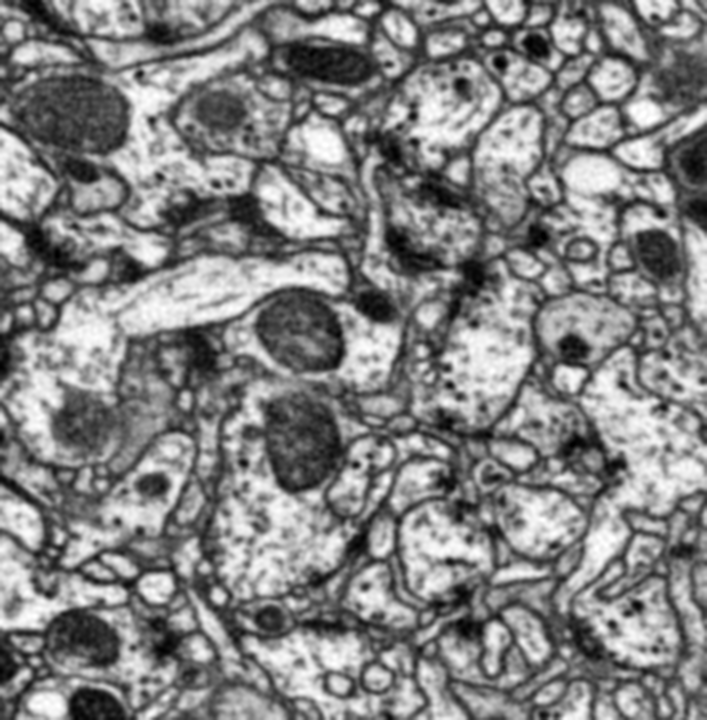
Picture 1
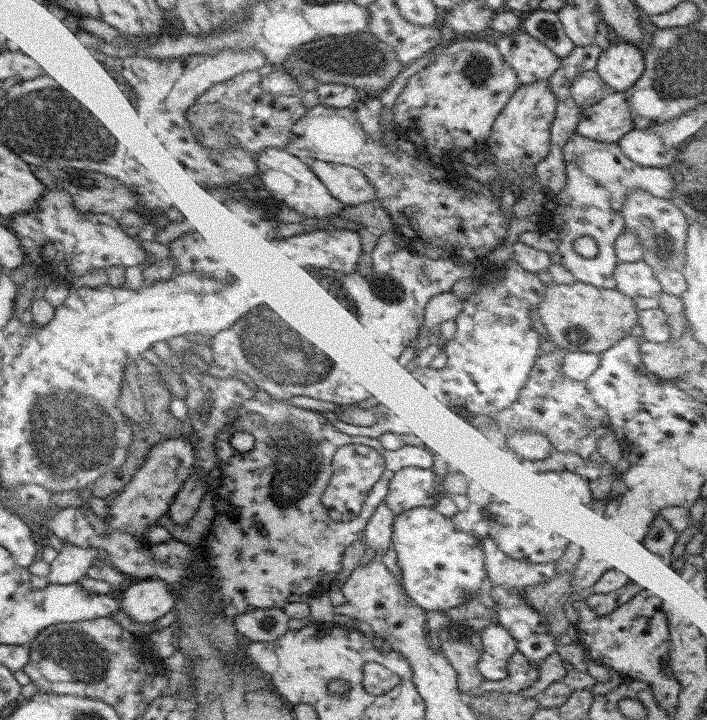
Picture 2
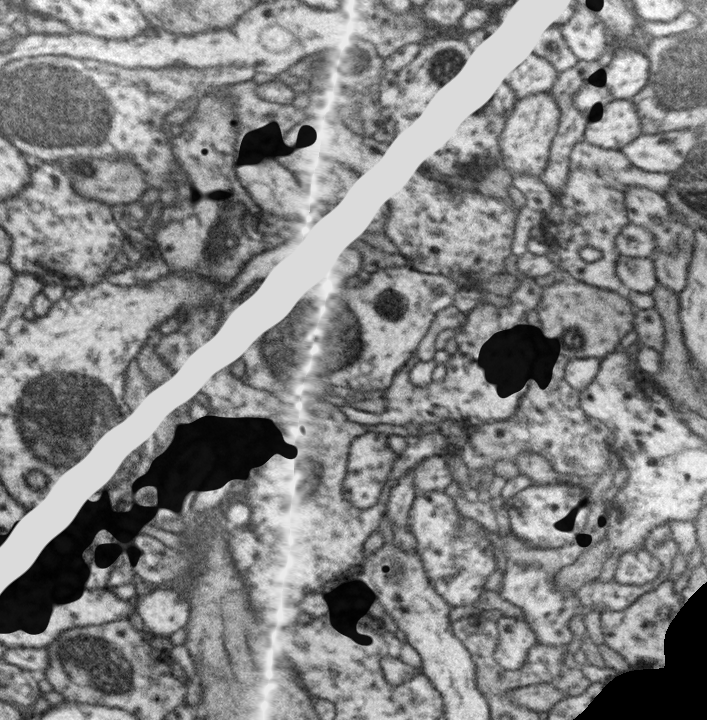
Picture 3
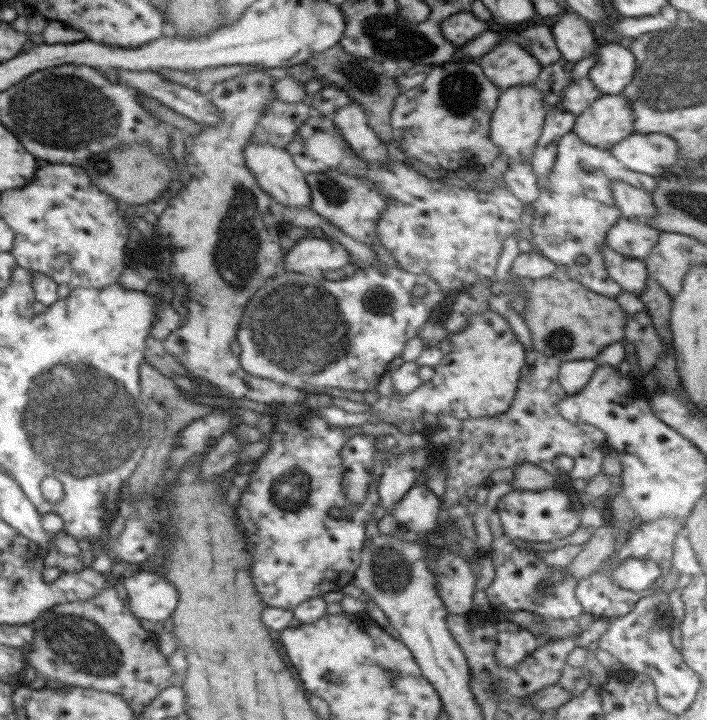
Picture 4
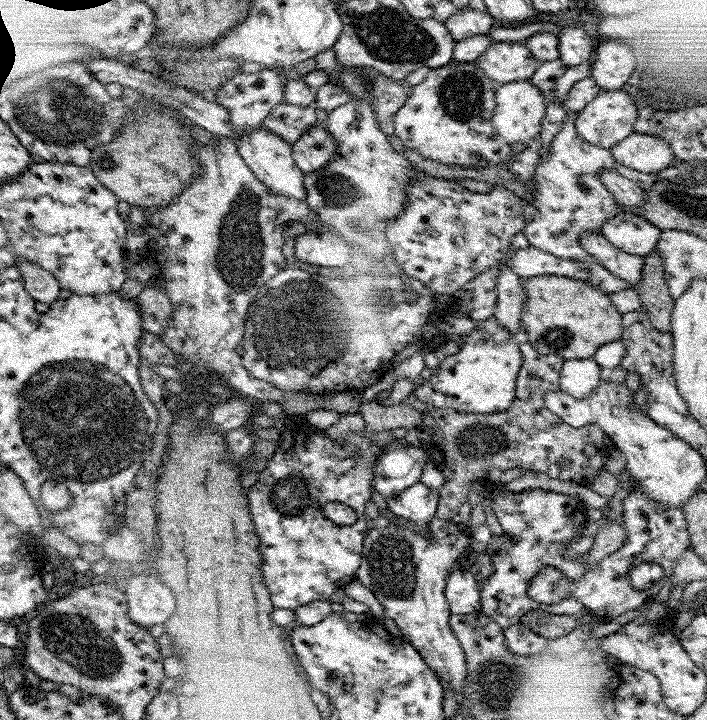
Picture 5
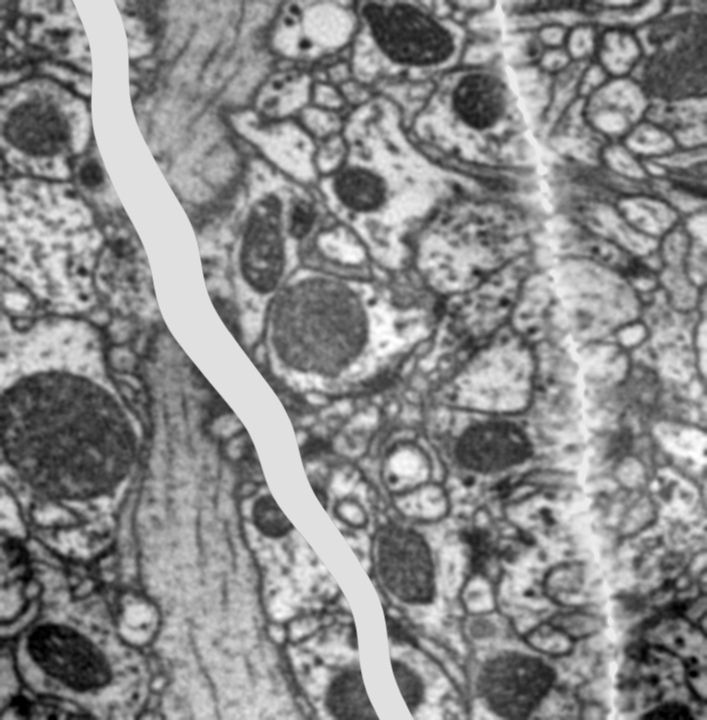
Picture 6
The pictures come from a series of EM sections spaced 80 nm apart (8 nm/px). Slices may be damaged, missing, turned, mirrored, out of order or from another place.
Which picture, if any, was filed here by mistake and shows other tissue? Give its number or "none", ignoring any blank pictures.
none

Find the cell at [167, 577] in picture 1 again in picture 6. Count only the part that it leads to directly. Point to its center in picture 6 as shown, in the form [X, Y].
[136, 621]

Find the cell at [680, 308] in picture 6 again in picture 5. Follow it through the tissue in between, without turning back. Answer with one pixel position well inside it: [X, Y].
[652, 292]

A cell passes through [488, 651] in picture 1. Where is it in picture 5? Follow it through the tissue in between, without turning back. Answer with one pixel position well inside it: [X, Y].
[520, 641]

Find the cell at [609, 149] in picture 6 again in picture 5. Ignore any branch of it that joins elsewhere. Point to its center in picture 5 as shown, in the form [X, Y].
[625, 192]

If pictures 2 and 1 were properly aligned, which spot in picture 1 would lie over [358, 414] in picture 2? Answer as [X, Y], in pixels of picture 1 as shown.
[369, 402]

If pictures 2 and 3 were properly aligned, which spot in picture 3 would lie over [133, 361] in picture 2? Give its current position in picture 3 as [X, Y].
[132, 353]

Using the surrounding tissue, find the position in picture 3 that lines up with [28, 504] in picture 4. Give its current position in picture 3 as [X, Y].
[14, 502]

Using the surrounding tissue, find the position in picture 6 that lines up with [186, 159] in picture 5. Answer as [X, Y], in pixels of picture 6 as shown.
[209, 158]

